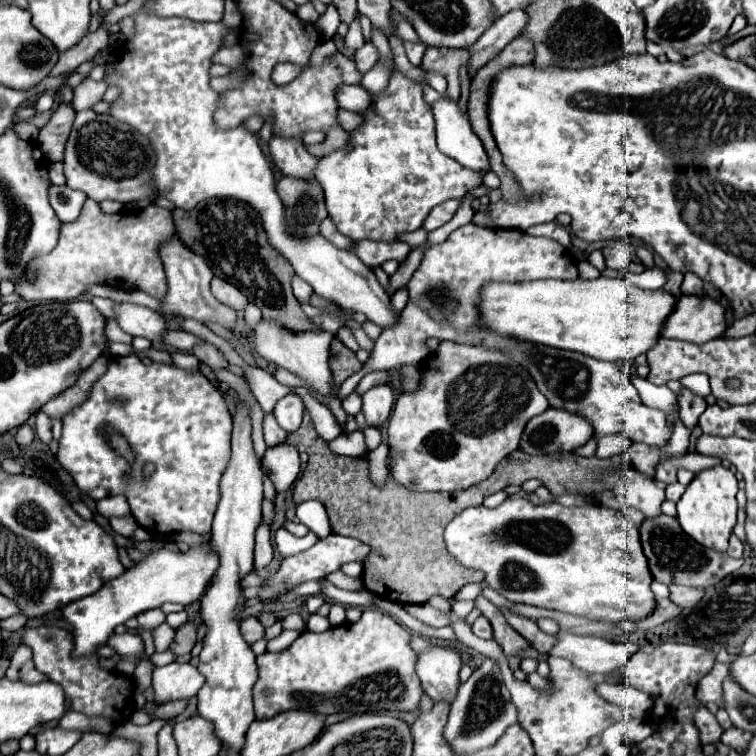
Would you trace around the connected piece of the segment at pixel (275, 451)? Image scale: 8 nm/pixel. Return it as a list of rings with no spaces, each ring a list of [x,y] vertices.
[[[280,444],[276,448],[266,448],[262,466],[272,480],[276,492],[286,492],[300,474],[300,456],[290,444]]]

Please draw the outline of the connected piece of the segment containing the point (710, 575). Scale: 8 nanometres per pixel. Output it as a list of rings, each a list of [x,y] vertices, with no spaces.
[[[660,514],[654,518],[646,518],[640,526],[640,542],[644,548],[644,554],[650,562],[650,570],[654,574],[654,580],[664,584],[682,584],[692,588],[708,588],[716,582],[720,582],[724,576],[736,572],[744,558],[732,558],[722,552],[712,552],[710,548],[700,546],[696,540],[692,540],[678,524],[676,518]]]

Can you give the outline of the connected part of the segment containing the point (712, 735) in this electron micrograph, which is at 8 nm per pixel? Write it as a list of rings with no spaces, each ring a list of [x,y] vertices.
[[[700,708],[700,712],[696,712],[694,720],[696,720],[696,726],[700,730],[702,744],[716,744],[716,742],[720,742],[720,736],[724,734],[724,728],[718,724],[714,714],[710,714],[706,708]]]

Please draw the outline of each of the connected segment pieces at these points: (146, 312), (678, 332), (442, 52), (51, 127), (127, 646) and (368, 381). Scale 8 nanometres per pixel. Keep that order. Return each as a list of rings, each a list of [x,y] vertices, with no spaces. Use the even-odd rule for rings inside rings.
[[[118,302],[118,304],[114,304],[114,314],[124,332],[128,332],[132,336],[148,338],[154,344],[160,342],[160,334],[166,330],[162,314],[158,314],[150,308],[138,306],[138,304]]]
[[[682,296],[664,320],[660,338],[708,342],[726,330],[726,310],[708,296]]]
[[[428,46],[424,58],[422,58],[422,68],[432,70],[442,74],[448,80],[448,90],[446,96],[450,100],[460,98],[460,68],[470,64],[470,50],[468,48],[438,48],[438,46]]]
[[[62,102],[52,114],[50,122],[40,130],[38,146],[50,162],[64,160],[64,146],[70,136],[74,118],[76,118],[76,110],[72,108],[72,104]]]
[[[126,632],[126,634],[122,634],[122,636],[112,634],[112,640],[108,640],[108,646],[112,646],[120,656],[124,656],[124,654],[130,654],[130,656],[138,654],[140,660],[148,658],[148,656],[144,654],[142,638],[136,636],[136,634],[132,634],[132,632]]]
[[[376,370],[376,372],[366,374],[358,384],[358,394],[364,394],[366,390],[378,384],[392,384],[392,378],[388,378],[388,370]]]

